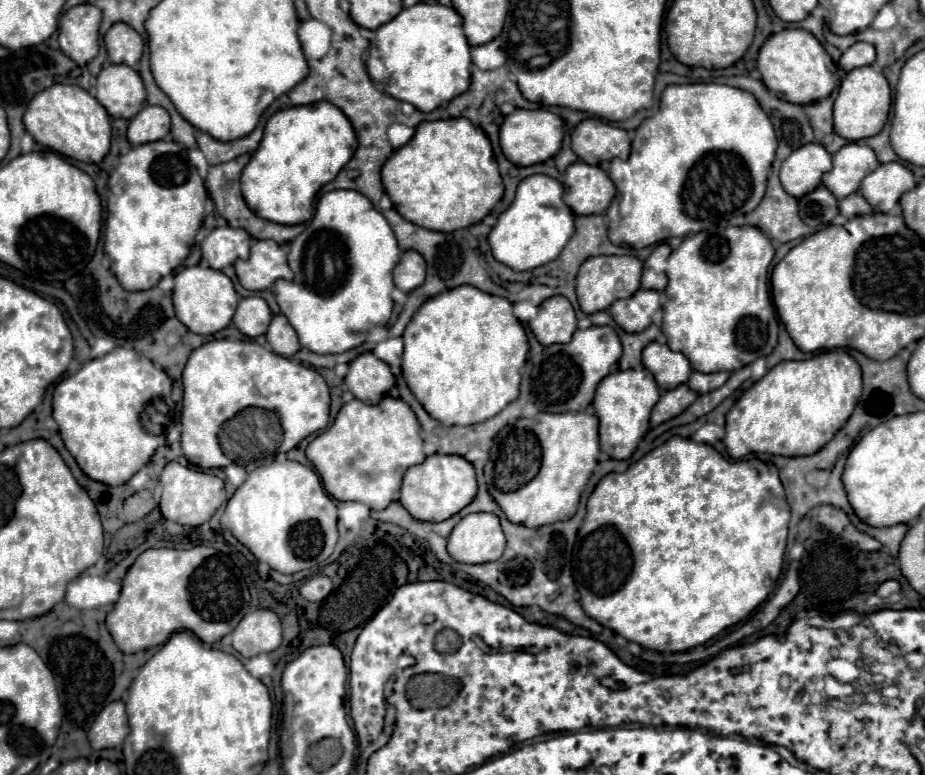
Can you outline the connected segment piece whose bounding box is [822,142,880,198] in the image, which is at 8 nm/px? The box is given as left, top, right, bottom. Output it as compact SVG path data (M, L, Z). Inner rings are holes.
M846 144L832 156L832 170L822 176L822 184L834 192L838 198L854 194L866 174L878 168L874 150L864 144Z

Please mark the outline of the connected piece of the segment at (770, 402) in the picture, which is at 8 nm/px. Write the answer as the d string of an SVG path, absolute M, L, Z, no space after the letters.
M845 350L822 351L800 362L780 362L744 392L726 414L726 451L733 459L750 453L810 456L828 444L844 426L860 394L860 366Z

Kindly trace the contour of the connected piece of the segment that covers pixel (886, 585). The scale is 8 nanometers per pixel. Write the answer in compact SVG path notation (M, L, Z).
M886 580L886 582L882 582L882 584L878 586L878 590L876 590L876 594L878 594L880 598L886 598L886 596L896 594L896 592L900 592L900 582L898 582L898 580Z

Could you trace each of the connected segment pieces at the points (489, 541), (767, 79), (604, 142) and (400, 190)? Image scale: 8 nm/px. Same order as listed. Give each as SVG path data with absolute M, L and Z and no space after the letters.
M478 512L464 516L448 538L448 554L464 564L484 564L498 560L506 540L496 514Z
M786 28L778 34L772 34L760 48L758 54L758 70L762 74L762 82L792 104L810 104L830 96L836 88L836 76L828 68L830 58L822 44L814 34L802 28Z
M586 118L572 132L572 150L582 162L594 166L612 158L628 160L630 134L600 118Z
M468 118L420 122L412 140L384 162L382 184L406 220L436 232L478 224L504 194L490 140Z

